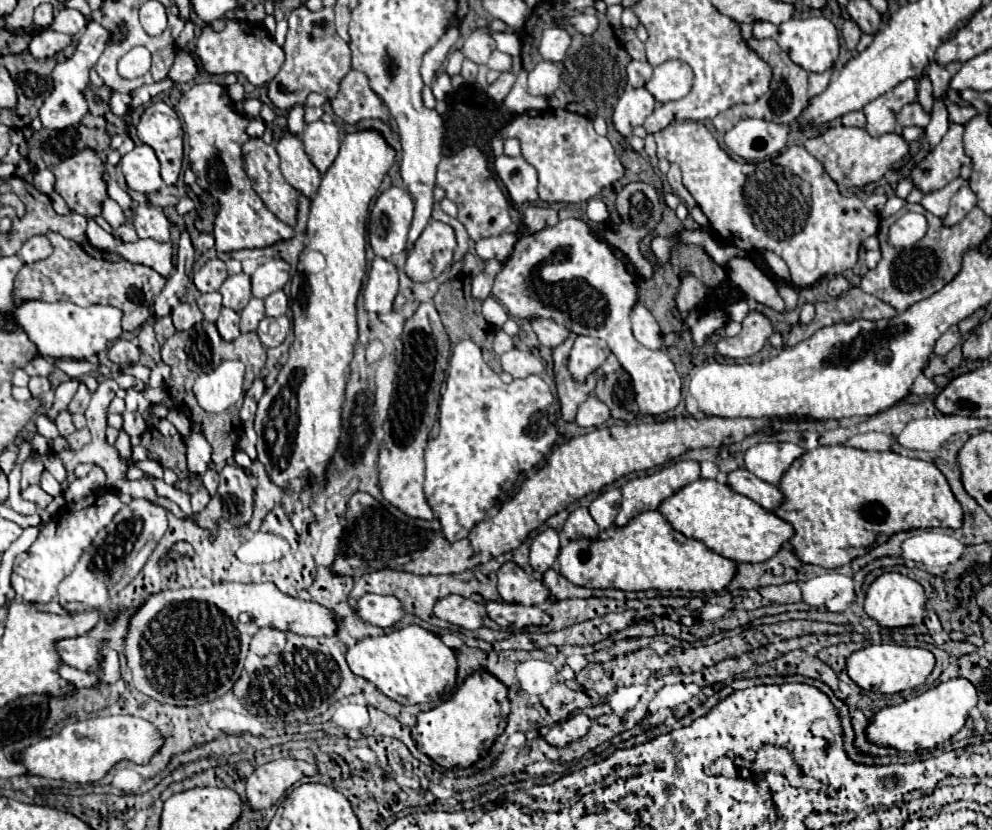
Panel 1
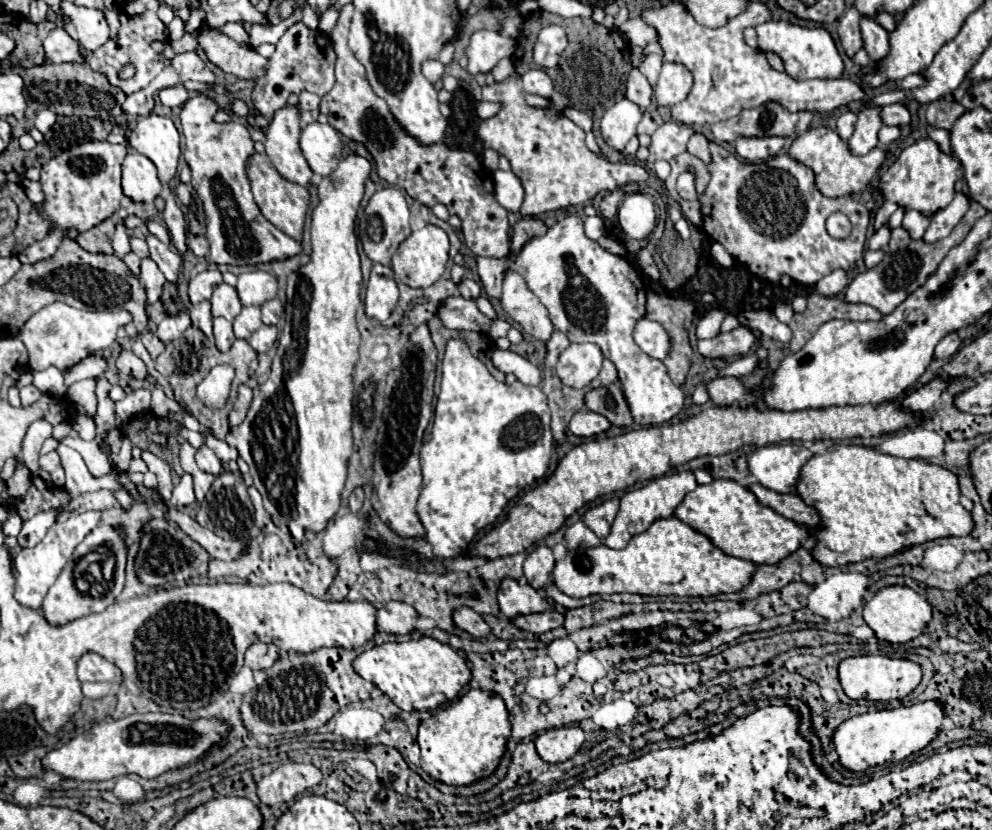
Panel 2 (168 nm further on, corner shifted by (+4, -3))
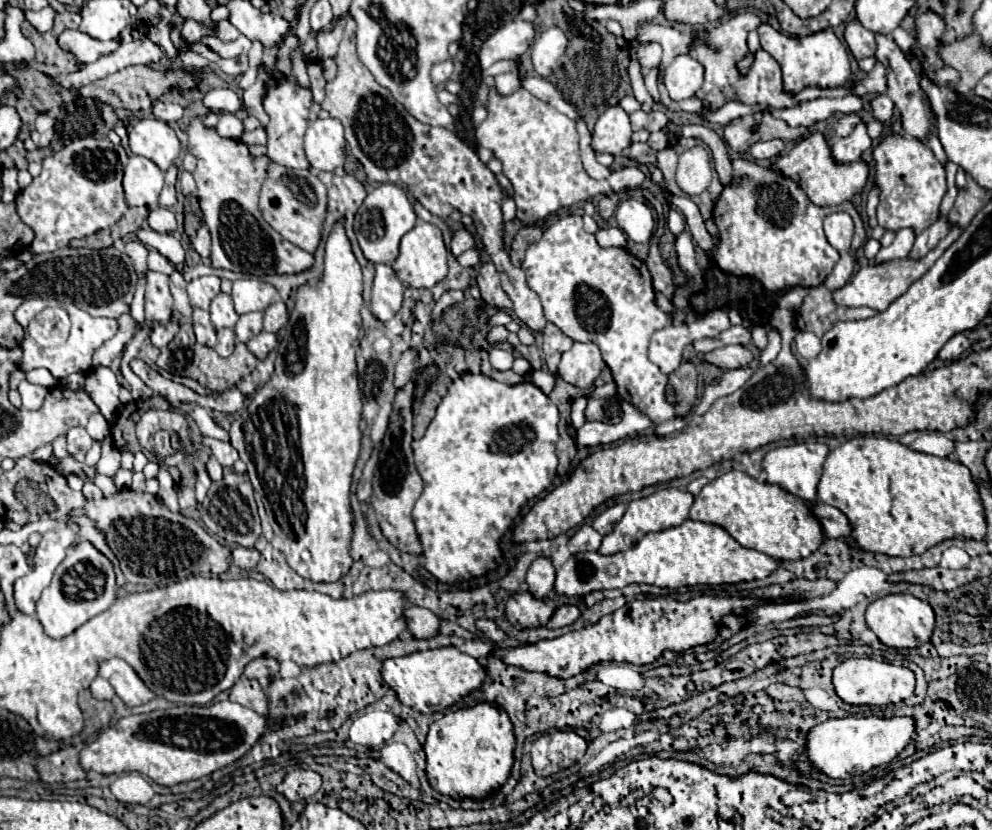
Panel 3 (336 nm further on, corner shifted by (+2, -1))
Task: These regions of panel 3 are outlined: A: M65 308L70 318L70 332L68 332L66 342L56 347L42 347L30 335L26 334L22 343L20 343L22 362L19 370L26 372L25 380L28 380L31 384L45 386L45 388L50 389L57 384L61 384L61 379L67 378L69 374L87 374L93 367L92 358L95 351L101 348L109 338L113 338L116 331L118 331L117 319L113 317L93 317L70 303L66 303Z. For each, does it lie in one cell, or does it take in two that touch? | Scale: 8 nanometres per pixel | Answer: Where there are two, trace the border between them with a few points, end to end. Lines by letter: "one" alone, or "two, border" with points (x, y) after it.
A: two, border (26, 372), (33, 368), (43, 367), (60, 379)

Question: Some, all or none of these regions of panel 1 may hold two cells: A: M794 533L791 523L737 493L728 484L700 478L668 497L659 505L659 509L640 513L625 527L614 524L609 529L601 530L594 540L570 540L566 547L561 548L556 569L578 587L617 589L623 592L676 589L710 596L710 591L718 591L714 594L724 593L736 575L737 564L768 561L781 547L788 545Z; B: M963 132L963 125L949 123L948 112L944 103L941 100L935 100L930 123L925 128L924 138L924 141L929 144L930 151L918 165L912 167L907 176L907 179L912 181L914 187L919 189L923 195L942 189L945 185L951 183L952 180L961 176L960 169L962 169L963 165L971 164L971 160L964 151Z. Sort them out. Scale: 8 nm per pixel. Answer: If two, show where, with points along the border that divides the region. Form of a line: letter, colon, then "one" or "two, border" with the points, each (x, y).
A: two, border (657, 509), (674, 528), (686, 536), (701, 540), (719, 554), (730, 558), (736, 564)
B: two, border (951, 124), (941, 137), (931, 150)

